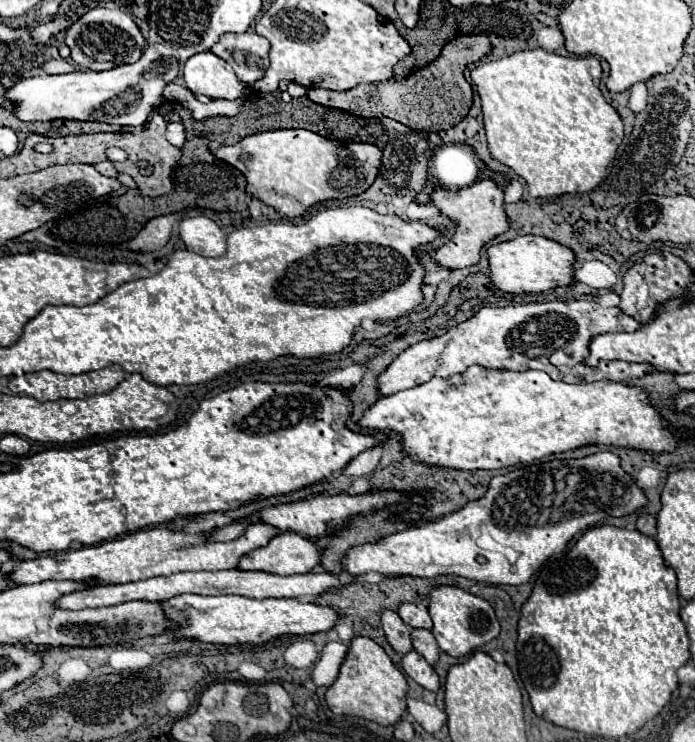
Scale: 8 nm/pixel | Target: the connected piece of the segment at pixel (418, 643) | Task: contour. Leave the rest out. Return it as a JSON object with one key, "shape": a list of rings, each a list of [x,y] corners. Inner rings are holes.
{"shape":[[[411,630],[411,640],[413,648],[433,666],[439,660],[439,646],[431,630]]]}

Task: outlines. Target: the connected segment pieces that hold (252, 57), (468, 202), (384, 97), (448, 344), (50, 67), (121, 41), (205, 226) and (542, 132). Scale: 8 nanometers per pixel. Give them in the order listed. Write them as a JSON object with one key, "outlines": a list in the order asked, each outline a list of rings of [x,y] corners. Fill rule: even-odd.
{"outlines":[[[[247,30],[243,34],[223,34],[219,42],[211,46],[211,52],[229,62],[241,82],[253,84],[267,70],[269,48],[271,44],[267,38],[255,34],[253,30]]],[[[477,180],[463,190],[435,188],[429,194],[429,198],[437,206],[441,216],[447,216],[449,220],[455,222],[453,234],[447,234],[445,242],[439,248],[423,248],[441,268],[459,270],[477,264],[481,258],[481,248],[491,238],[509,230],[509,220],[505,216],[505,206],[503,206],[503,192],[493,180]]],[[[483,34],[457,36],[443,46],[441,54],[431,64],[415,70],[411,76],[403,80],[387,80],[379,84],[357,84],[347,92],[311,88],[307,96],[317,104],[339,108],[362,118],[393,118],[405,126],[411,126],[413,130],[427,130],[427,132],[449,130],[455,124],[459,124],[471,108],[473,92],[463,72],[469,62],[481,60],[485,54],[489,54],[489,50],[491,50],[489,38]]],[[[569,300],[569,302],[533,302],[505,308],[481,308],[469,320],[449,328],[443,336],[421,340],[401,352],[391,366],[379,376],[379,390],[383,396],[395,394],[429,382],[435,376],[447,378],[461,374],[473,364],[497,370],[543,370],[561,382],[597,382],[597,380],[629,380],[643,378],[657,372],[649,362],[601,362],[591,368],[585,364],[589,356],[589,342],[593,336],[605,332],[635,332],[639,324],[635,318],[621,312],[621,308],[603,308],[597,300]]],[[[59,58],[59,60],[47,60],[47,62],[43,62],[41,64],[41,70],[45,74],[69,74],[69,72],[75,70],[75,66]]],[[[93,8],[83,14],[75,24],[71,24],[65,32],[65,44],[71,48],[71,60],[83,68],[93,72],[103,72],[117,68],[121,64],[133,64],[141,58],[145,38],[137,28],[131,14],[123,10],[109,8]]],[[[207,216],[185,218],[179,224],[179,234],[185,246],[201,256],[223,256],[227,250],[227,236]]],[[[541,48],[513,52],[471,70],[483,102],[489,152],[527,182],[533,198],[591,192],[615,158],[623,122],[599,92],[601,72],[595,56],[559,56]]]]}

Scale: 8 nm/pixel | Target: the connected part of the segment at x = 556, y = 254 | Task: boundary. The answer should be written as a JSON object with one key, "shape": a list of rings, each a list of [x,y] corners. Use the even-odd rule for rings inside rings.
{"shape":[[[517,236],[509,242],[499,242],[487,248],[489,280],[495,288],[511,294],[545,292],[557,286],[569,286],[573,274],[573,252],[567,246],[551,242],[541,236]]]}

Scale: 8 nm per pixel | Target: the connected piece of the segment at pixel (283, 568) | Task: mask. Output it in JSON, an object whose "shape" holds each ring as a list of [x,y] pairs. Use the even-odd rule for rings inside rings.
{"shape":[[[283,532],[271,538],[271,542],[265,548],[245,554],[239,562],[239,568],[241,570],[261,570],[261,572],[271,572],[271,574],[307,574],[315,566],[319,566],[321,556],[323,556],[323,548],[317,546],[315,538],[305,538],[295,532]]]}

